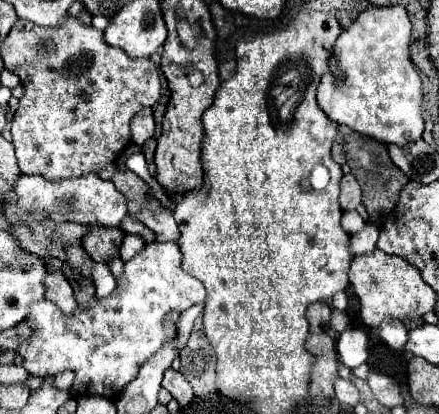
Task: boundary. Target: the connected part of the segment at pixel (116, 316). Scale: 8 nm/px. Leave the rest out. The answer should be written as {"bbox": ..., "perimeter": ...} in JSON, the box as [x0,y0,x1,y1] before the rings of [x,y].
{"bbox":[19,242,205,398],"perimeter":[[[151,242],[145,244],[145,248],[129,262],[125,262],[125,272],[121,276],[121,290],[113,292],[105,300],[95,300],[91,308],[81,308],[65,316],[53,302],[41,300],[35,302],[29,310],[29,324],[33,328],[31,338],[19,346],[19,354],[23,356],[23,366],[27,368],[29,374],[33,376],[47,376],[47,374],[57,374],[63,370],[73,370],[75,372],[75,382],[73,390],[77,396],[83,394],[99,394],[103,398],[117,398],[121,390],[137,376],[139,368],[161,348],[161,344],[169,338],[173,338],[173,330],[169,328],[171,324],[165,322],[165,314],[169,310],[187,310],[189,306],[203,302],[205,300],[205,286],[187,274],[181,268],[181,250],[175,242]]]}

